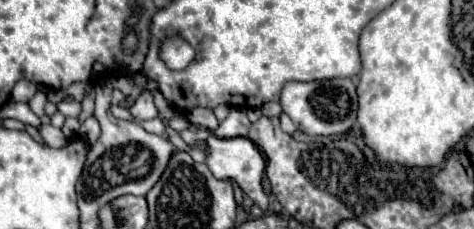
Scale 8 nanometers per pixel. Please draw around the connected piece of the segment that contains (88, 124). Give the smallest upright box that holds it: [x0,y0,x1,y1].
[84,117,100,143]

